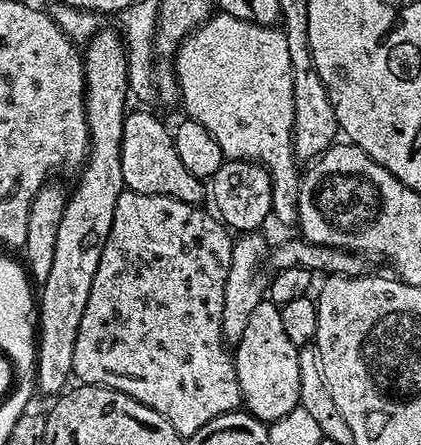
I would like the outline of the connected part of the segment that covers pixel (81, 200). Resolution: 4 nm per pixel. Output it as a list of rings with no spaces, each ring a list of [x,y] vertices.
[[[102,27],[83,49],[85,63],[85,114],[89,124],[89,155],[79,170],[81,178],[77,190],[68,194],[63,211],[63,223],[59,223],[59,236],[55,239],[55,260],[51,262],[51,275],[39,289],[39,340],[37,342],[37,389],[57,395],[70,384],[75,355],[75,335],[79,335],[79,319],[83,319],[83,307],[87,307],[87,295],[91,295],[91,283],[95,279],[95,267],[99,267],[99,255],[107,243],[111,231],[111,219],[115,219],[115,207],[119,195],[125,189],[121,166],[123,123],[127,106],[125,97],[130,96],[127,79],[127,51],[124,36],[116,28]]]

